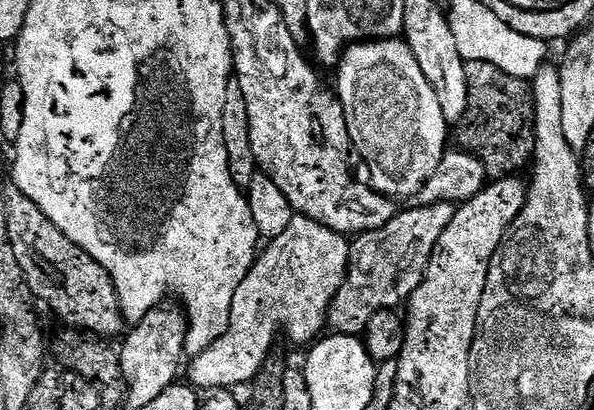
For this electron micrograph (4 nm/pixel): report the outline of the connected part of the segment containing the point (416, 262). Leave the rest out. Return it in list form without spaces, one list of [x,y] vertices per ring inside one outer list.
[[[450,202],[409,206],[399,209],[394,217],[381,223],[383,226],[379,230],[361,239],[362,247],[359,250],[357,247],[346,284],[332,307],[333,317],[343,318],[346,322],[369,323],[374,314],[391,307],[396,298],[409,299],[420,285],[438,249],[440,236],[444,236],[444,230],[452,224],[456,206]]]

